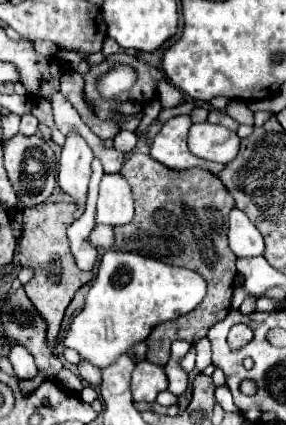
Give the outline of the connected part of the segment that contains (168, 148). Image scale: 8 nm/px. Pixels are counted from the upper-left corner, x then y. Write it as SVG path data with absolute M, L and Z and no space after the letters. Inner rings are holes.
M178 115L178 117L168 119L164 123L164 127L160 129L160 133L154 137L150 155L156 161L160 161L166 167L176 169L176 171L202 167L202 169L208 169L210 173L218 173L222 167L220 163L204 161L204 159L200 159L188 151L186 135L188 135L190 125L192 125L192 121L188 115Z

